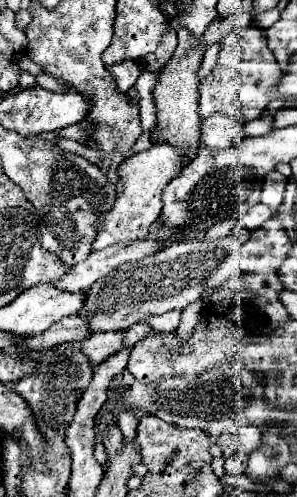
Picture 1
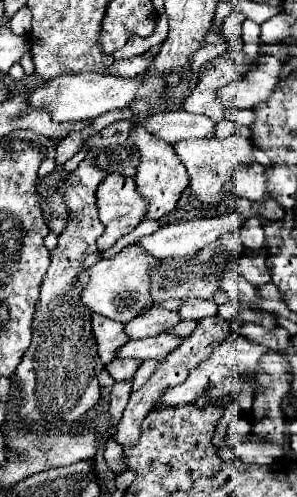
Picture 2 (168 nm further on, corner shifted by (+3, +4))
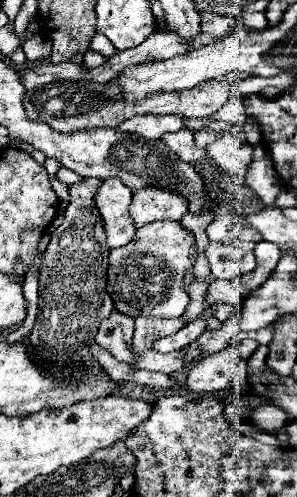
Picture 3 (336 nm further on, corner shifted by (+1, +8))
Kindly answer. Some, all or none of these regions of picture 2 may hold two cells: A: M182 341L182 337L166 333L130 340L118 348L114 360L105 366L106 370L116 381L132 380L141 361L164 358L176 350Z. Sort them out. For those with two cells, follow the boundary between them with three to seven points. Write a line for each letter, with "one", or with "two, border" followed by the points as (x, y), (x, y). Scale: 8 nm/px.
A: two, border (114, 359), (136, 357), (142, 360)

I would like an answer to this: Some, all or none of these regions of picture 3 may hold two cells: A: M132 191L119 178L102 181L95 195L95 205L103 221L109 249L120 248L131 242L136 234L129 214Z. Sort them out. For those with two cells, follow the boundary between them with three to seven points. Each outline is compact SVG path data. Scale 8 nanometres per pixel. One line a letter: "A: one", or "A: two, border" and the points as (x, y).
A: one

